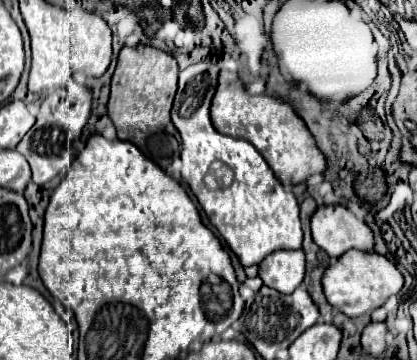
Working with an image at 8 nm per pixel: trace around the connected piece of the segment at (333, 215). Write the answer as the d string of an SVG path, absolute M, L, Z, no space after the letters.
M341 204L319 206L311 216L311 232L315 244L331 258L339 258L347 250L373 250L373 232L359 222L353 212Z

